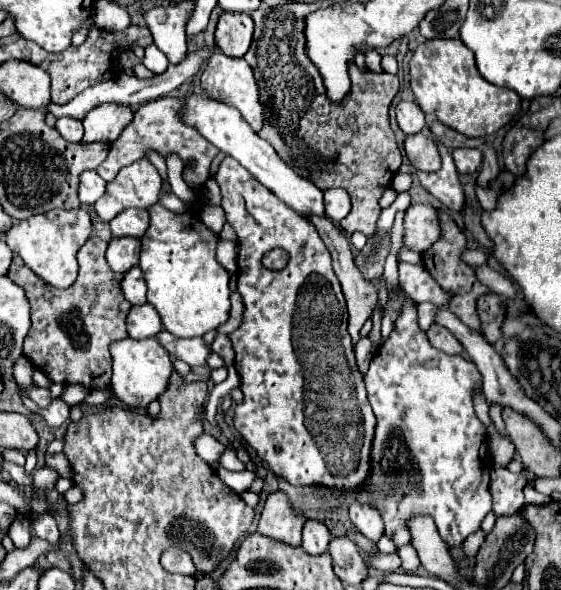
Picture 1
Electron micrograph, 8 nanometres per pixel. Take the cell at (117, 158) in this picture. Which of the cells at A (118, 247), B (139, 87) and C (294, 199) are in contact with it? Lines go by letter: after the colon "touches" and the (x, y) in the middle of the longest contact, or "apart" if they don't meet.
A: apart
B: touches (150, 100)
C: touches (196, 128)

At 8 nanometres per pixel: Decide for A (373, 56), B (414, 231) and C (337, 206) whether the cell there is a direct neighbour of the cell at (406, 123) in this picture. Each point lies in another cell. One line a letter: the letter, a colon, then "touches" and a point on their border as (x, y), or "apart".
A: apart
B: apart
C: apart

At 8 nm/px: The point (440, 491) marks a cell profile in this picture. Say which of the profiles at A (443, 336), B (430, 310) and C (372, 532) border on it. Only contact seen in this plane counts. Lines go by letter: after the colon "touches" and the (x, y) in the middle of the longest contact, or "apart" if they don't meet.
A: touches (440, 349)
B: touches (417, 319)
C: touches (375, 508)

